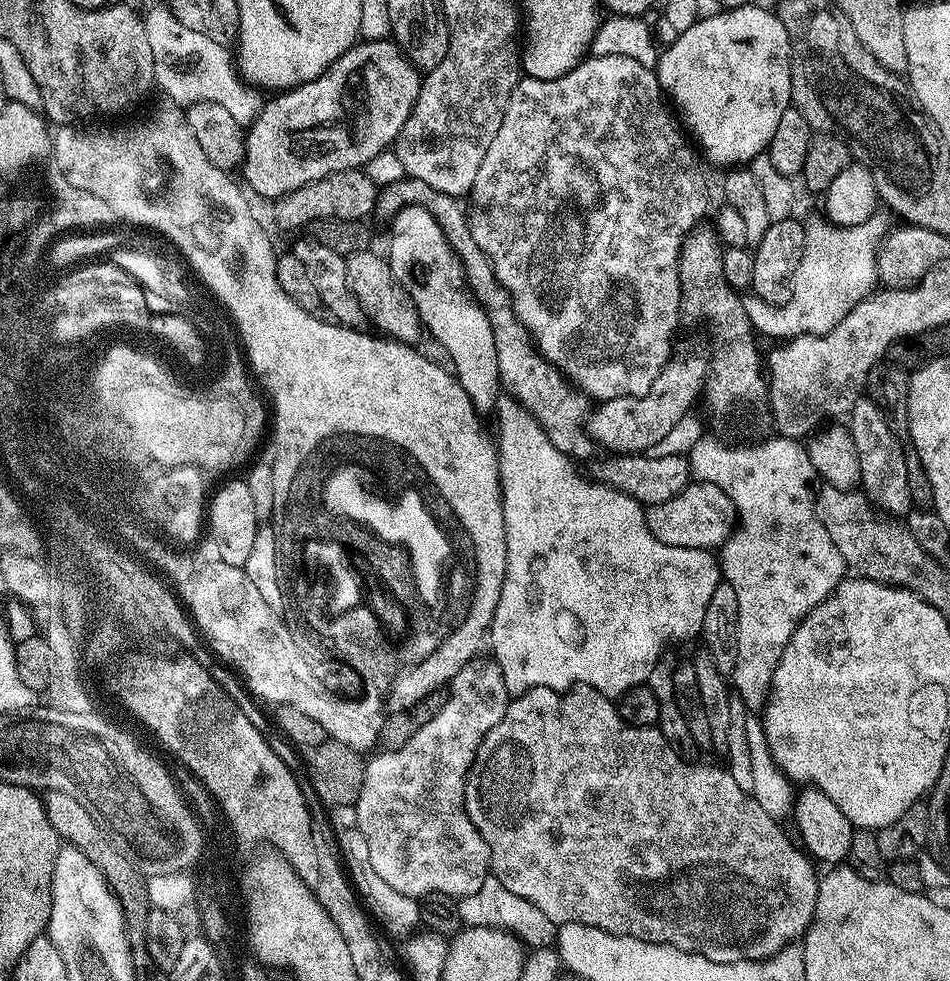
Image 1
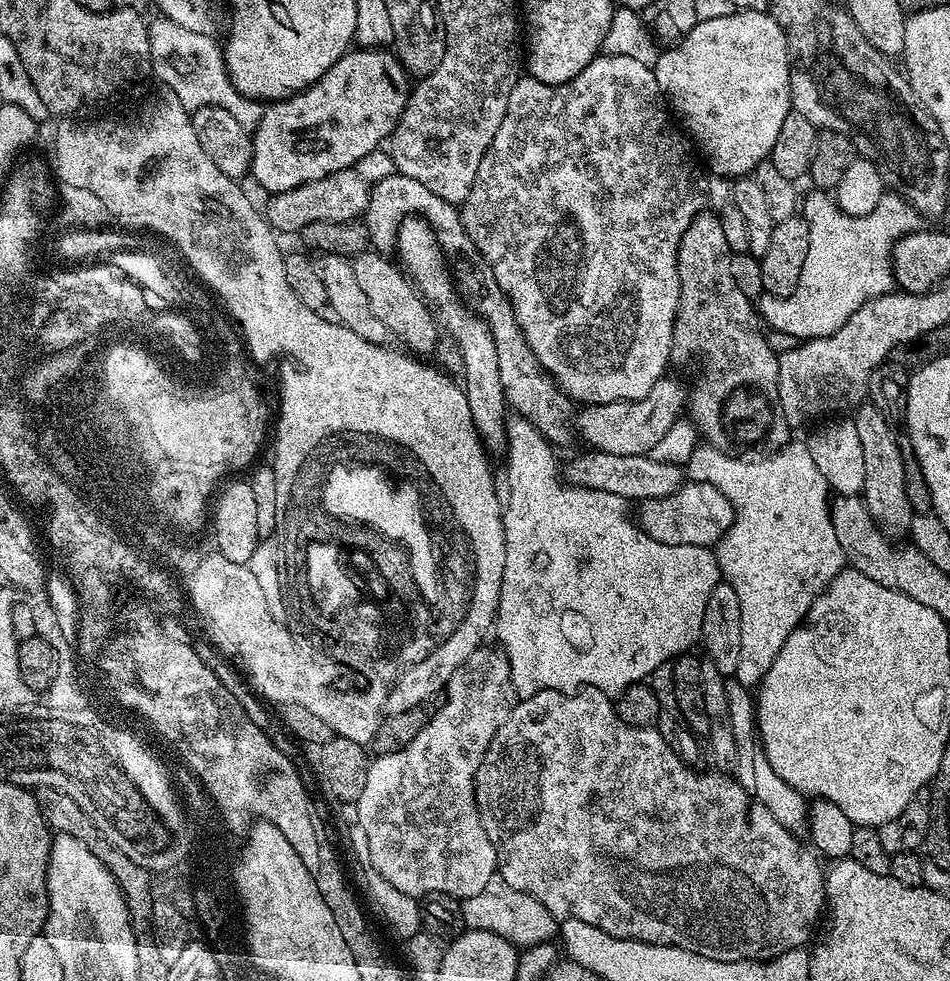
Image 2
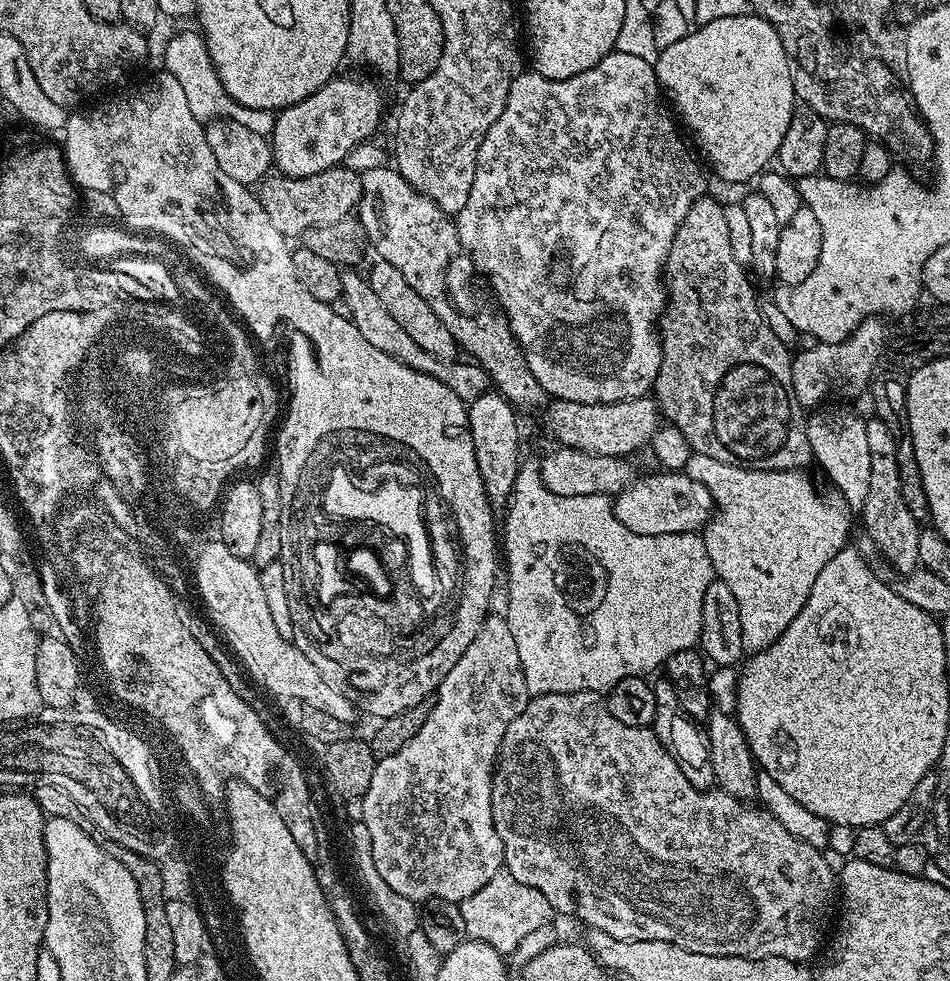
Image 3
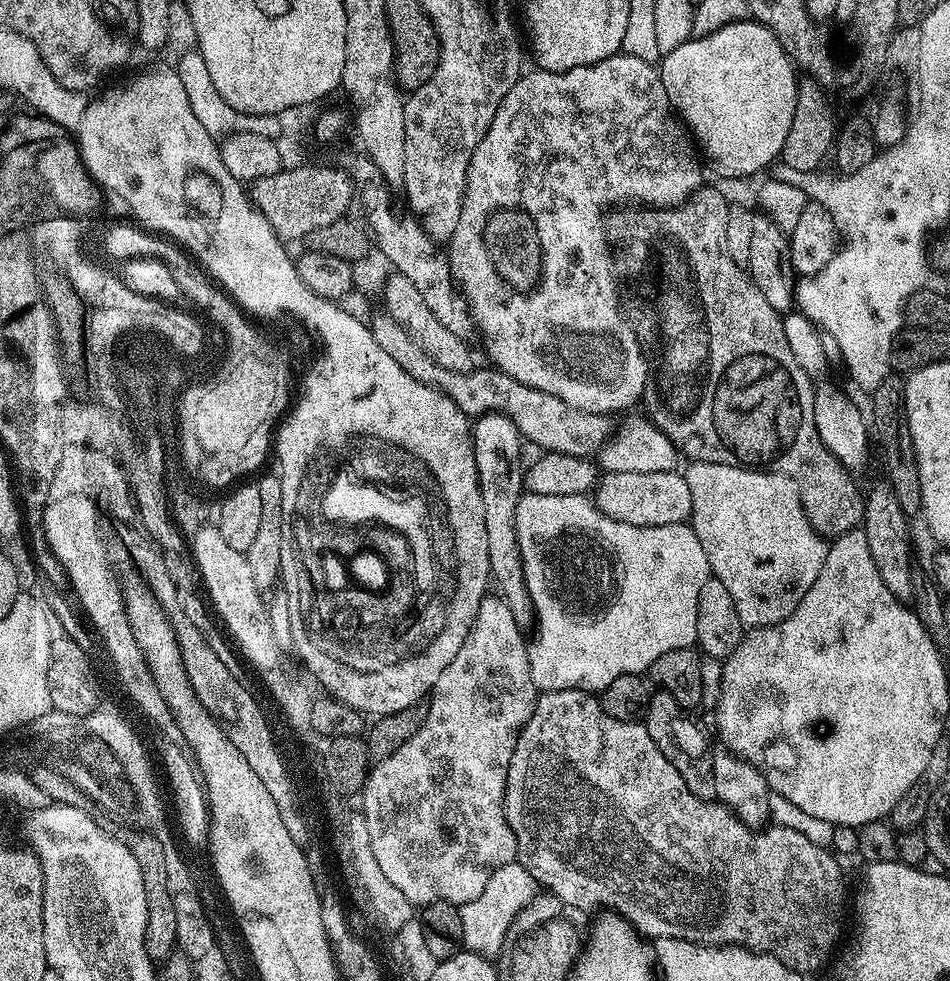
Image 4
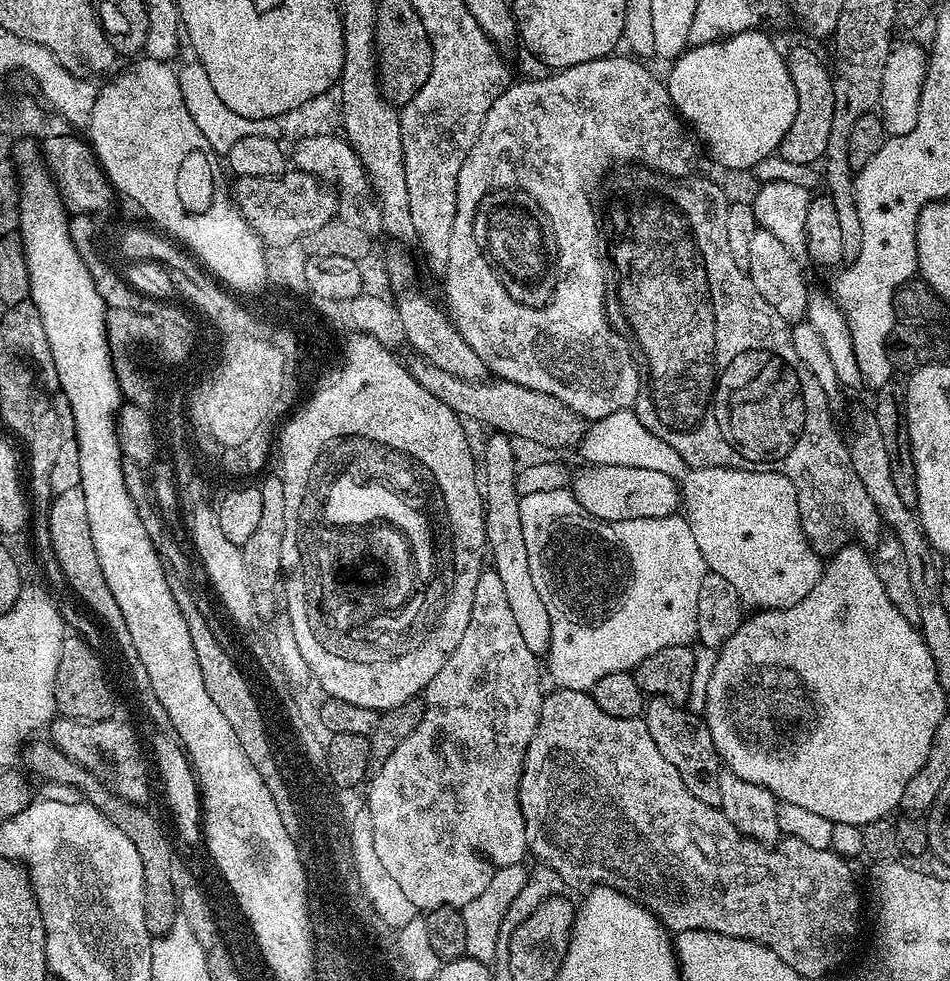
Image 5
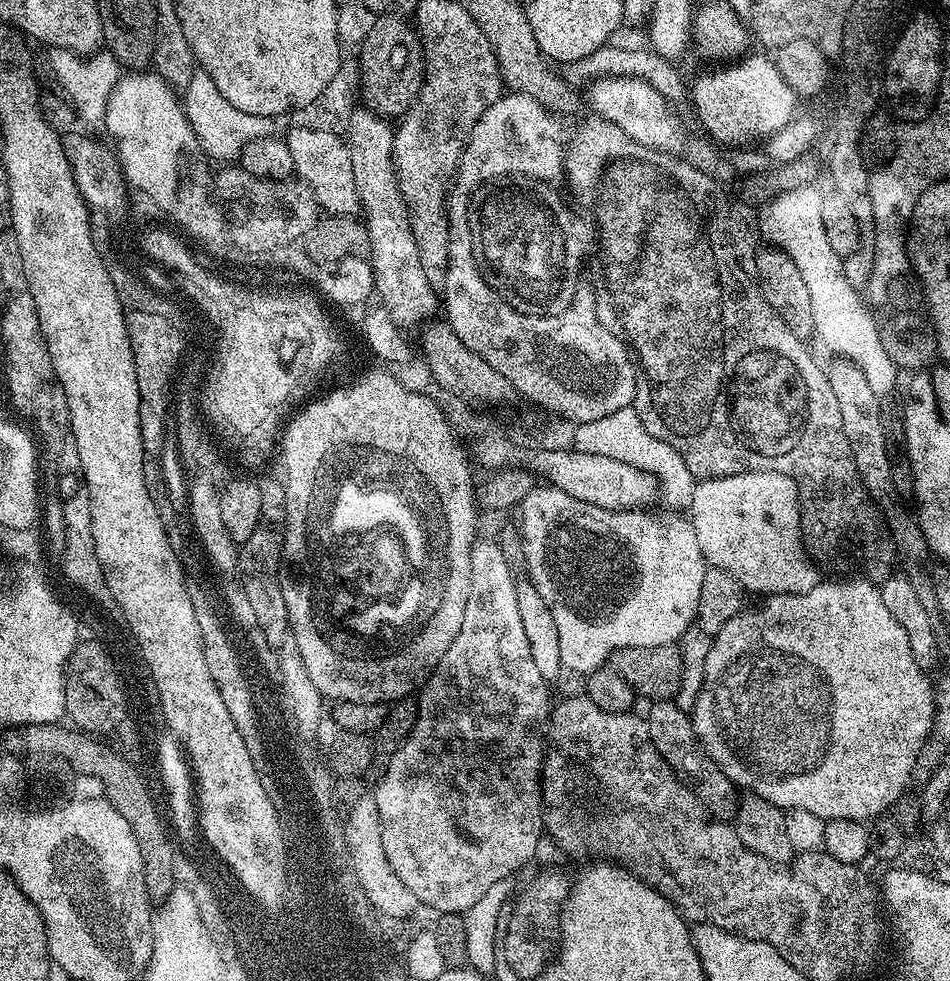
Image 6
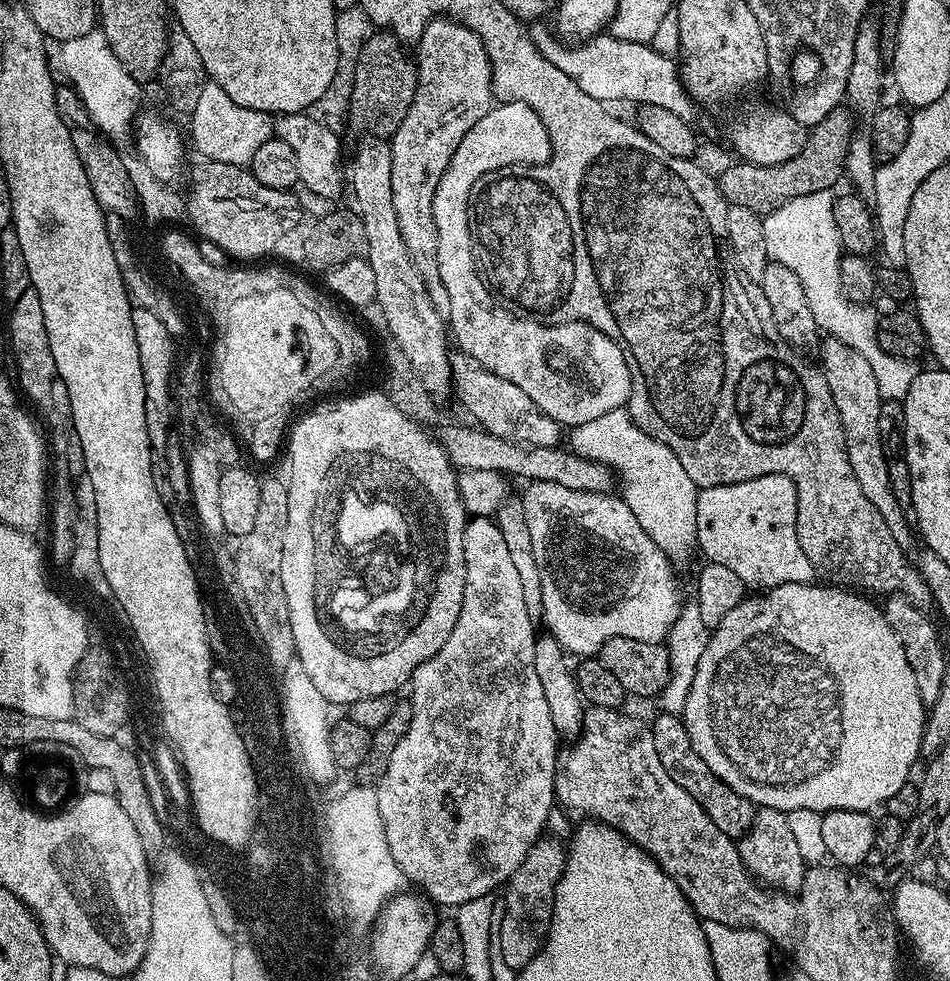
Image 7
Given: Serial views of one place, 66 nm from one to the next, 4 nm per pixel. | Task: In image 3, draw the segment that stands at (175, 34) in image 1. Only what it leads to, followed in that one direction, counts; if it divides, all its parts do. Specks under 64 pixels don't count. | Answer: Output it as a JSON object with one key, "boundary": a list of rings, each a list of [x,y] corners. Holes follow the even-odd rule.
{"boundary":[[[199,31],[178,33],[164,48],[162,68],[174,78],[178,78],[178,83],[182,85],[182,90],[186,93],[186,102],[190,106],[194,118],[198,118],[202,122],[233,120],[242,126],[247,126],[249,130],[254,130],[254,134],[271,137],[276,125],[277,113],[242,106],[238,102],[234,102],[234,98],[230,98],[230,94],[226,94],[226,86],[222,86],[222,82],[218,78],[218,70],[210,58],[210,50]]]}

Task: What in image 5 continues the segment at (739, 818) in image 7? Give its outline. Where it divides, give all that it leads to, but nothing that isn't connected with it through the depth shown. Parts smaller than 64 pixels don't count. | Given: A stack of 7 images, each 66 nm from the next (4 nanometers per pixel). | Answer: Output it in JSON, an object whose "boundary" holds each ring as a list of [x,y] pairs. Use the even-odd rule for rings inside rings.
{"boundary":[[[653,696],[647,701],[646,711],[642,719],[646,722],[650,738],[654,738],[654,746],[662,750],[662,758],[678,770],[682,782],[686,782],[686,790],[707,804],[719,805],[720,778],[722,761],[716,753],[714,742],[710,738],[710,730],[699,715],[687,712],[684,704],[675,704],[665,696]]]}

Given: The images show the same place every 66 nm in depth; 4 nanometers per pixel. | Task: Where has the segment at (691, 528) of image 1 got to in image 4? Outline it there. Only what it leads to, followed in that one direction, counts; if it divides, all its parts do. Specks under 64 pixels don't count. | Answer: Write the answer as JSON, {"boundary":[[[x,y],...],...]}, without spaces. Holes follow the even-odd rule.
{"boundary":[[[610,472],[599,477],[594,503],[610,518],[630,526],[683,524],[692,515],[690,486],[675,472]]]}

